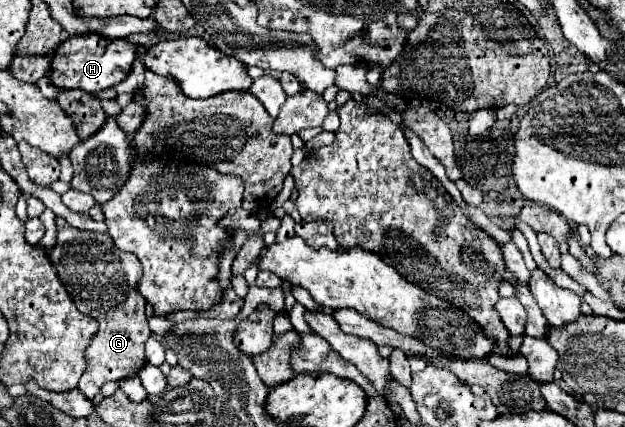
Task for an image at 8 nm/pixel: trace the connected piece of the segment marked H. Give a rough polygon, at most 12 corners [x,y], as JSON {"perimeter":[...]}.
{"perimeter":[[76,34],[58,46],[50,84],[88,94],[120,84],[126,40]]}

